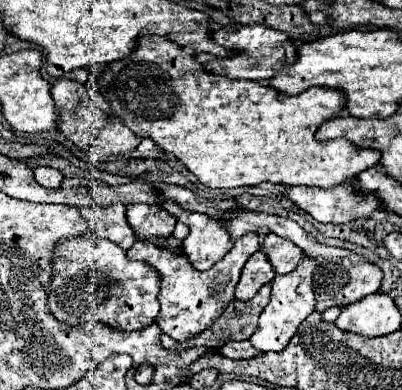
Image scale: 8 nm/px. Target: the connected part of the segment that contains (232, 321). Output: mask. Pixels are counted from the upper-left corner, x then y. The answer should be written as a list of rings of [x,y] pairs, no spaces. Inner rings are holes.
[[[264,285],[252,301],[232,301],[226,311],[220,315],[220,319],[214,321],[214,327],[208,327],[202,331],[202,335],[196,335],[194,339],[186,339],[186,343],[172,341],[168,335],[162,335],[160,341],[166,349],[186,349],[186,347],[218,347],[218,343],[228,341],[242,341],[250,339],[250,335],[256,329],[258,315],[266,307],[270,299],[270,285]]]

